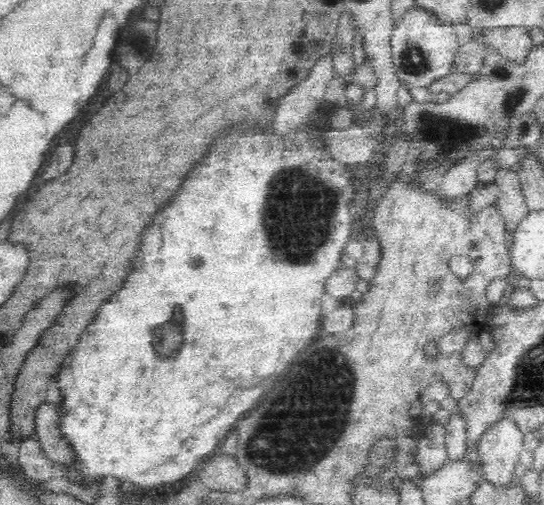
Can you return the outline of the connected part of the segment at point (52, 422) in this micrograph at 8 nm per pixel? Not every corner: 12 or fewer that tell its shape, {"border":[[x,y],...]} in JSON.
{"border":[[41,404],[36,437],[58,473],[77,476],[79,457],[61,432],[59,407]]}

